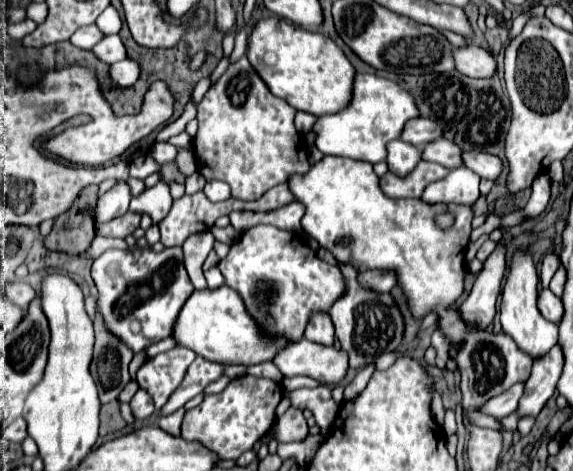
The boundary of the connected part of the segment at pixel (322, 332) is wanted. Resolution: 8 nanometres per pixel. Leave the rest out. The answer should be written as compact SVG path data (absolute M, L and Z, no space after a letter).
M324 313L312 315L312 321L308 323L304 337L308 341L320 343L320 345L334 345L334 325L332 325L330 317Z

